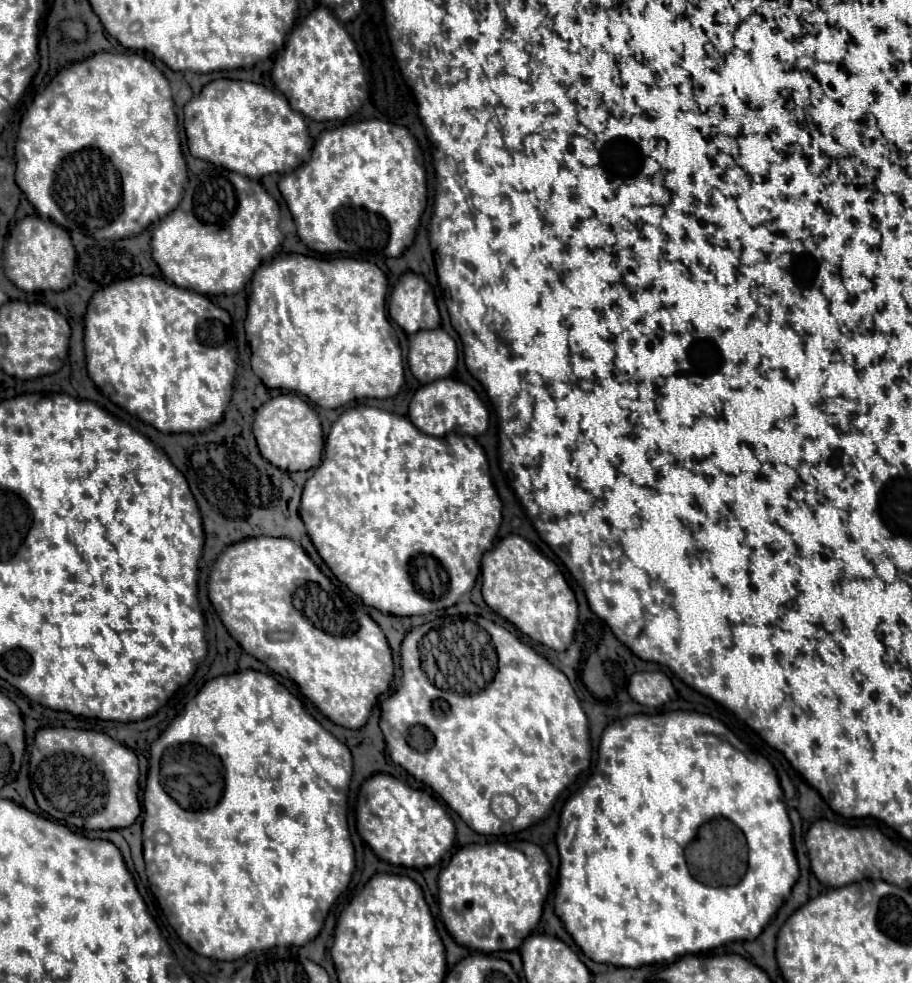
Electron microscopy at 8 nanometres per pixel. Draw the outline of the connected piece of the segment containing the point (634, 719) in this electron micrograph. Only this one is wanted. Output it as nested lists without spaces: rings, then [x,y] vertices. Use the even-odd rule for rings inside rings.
[[[678,710],[671,713],[657,713],[657,715],[639,713],[619,719],[607,725],[605,729],[621,729],[621,731],[603,731],[599,743],[597,767],[587,784],[565,803],[557,833],[556,843],[561,855],[561,869],[559,869],[559,883],[555,889],[555,913],[563,921],[565,929],[573,935],[575,943],[583,949],[587,957],[617,967],[641,967],[663,961],[671,963],[675,961],[675,957],[687,953],[703,953],[719,945],[725,945],[729,941],[755,939],[769,923],[769,919],[775,915],[775,911],[781,907],[781,903],[789,897],[799,877],[799,867],[791,843],[791,821],[783,801],[783,789],[779,785],[779,777],[773,765],[763,755],[753,755],[749,747],[737,735],[733,735],[733,731],[729,731],[721,721],[697,711]],[[721,867],[731,867],[731,871],[735,873],[731,873],[729,877],[735,877],[735,881],[739,883],[733,887],[709,887],[711,879],[715,879],[713,875],[721,873]]]

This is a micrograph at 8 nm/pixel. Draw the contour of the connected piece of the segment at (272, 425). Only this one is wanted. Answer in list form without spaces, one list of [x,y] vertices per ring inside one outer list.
[[[285,393],[269,399],[255,411],[253,433],[257,439],[257,447],[261,455],[273,463],[275,467],[293,473],[293,471],[307,471],[321,463],[323,453],[323,431],[317,411],[305,403],[301,397]]]

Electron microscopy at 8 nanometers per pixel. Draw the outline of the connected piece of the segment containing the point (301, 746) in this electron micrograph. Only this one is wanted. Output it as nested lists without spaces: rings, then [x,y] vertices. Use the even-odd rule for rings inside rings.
[[[237,671],[231,675],[219,675],[207,681],[199,693],[185,705],[183,713],[177,715],[169,727],[153,741],[149,757],[147,787],[143,793],[143,851],[147,877],[153,895],[159,901],[167,921],[175,929],[181,941],[185,941],[195,953],[217,959],[235,961],[251,951],[271,949],[271,947],[303,947],[313,941],[323,921],[335,903],[335,899],[345,891],[351,881],[355,859],[353,845],[347,829],[347,791],[353,775],[353,757],[345,743],[335,739],[327,729],[323,729],[303,707],[303,703],[285,689],[275,677],[261,671]]]

